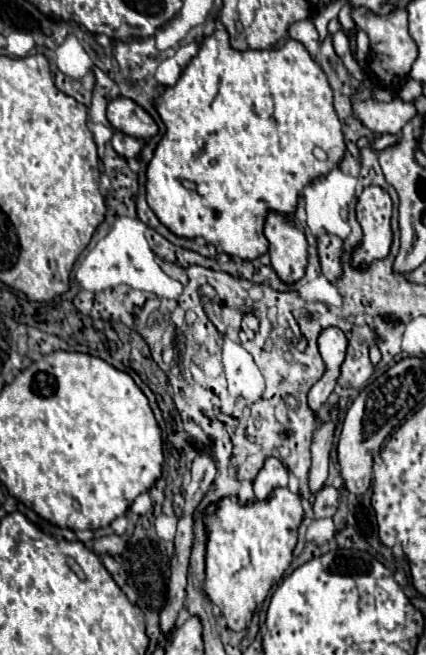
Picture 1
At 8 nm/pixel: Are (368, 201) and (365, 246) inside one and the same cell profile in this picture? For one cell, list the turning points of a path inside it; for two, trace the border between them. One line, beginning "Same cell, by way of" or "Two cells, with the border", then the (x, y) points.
Same cell, by way of (369, 224)

